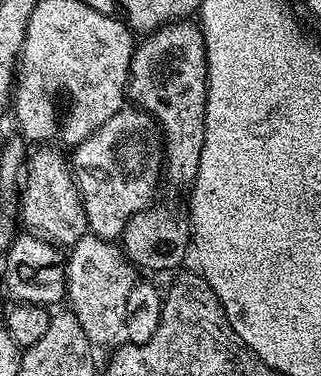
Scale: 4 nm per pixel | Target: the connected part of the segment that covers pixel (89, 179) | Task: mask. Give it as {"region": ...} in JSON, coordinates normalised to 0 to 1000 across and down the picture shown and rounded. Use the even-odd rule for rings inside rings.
{"region":[[[380,287],[283,364],[231,391],[215,428],[265,553],[280,620],[358,638],[417,569],[474,545],[483,492],[511,460],[508,378],[483,316],[452,293]]]}

